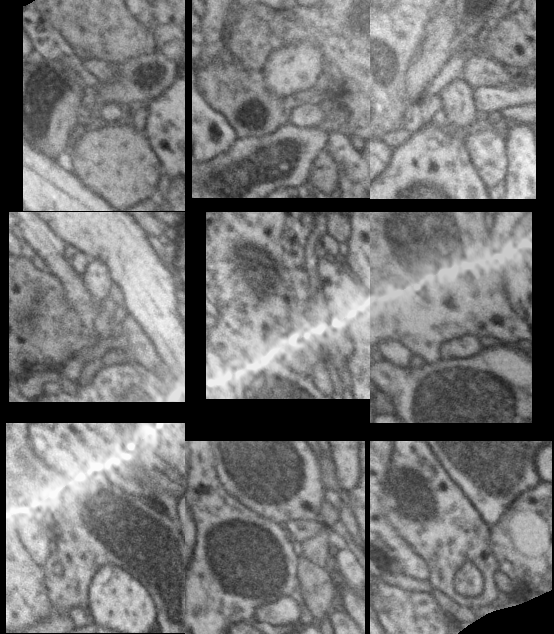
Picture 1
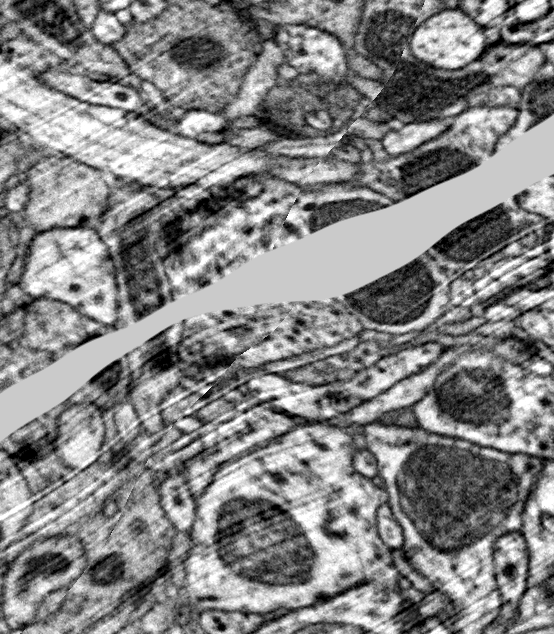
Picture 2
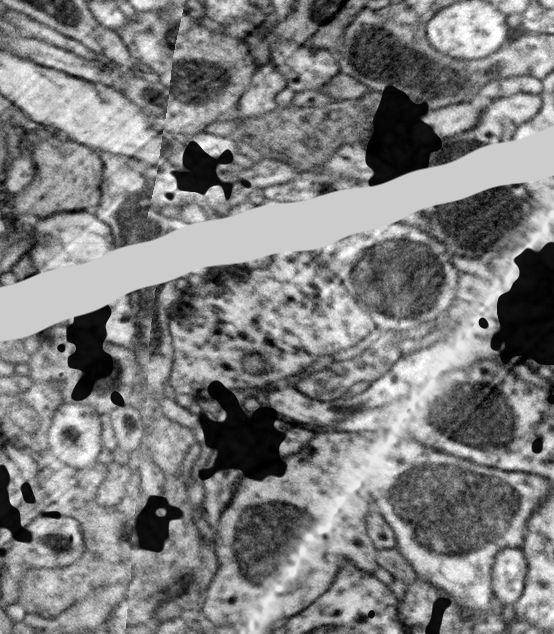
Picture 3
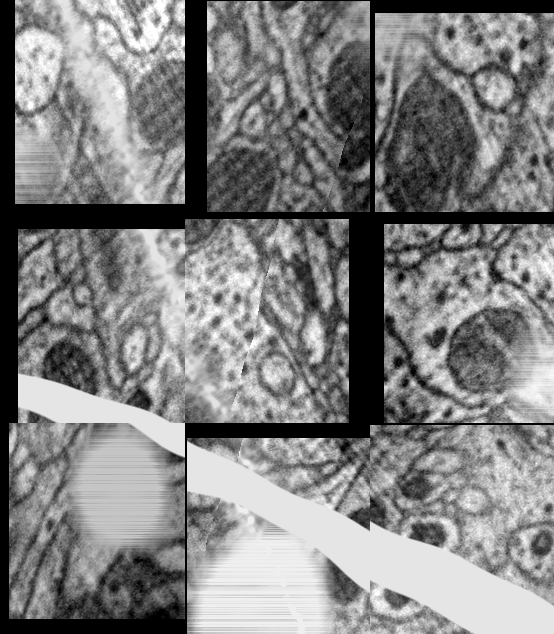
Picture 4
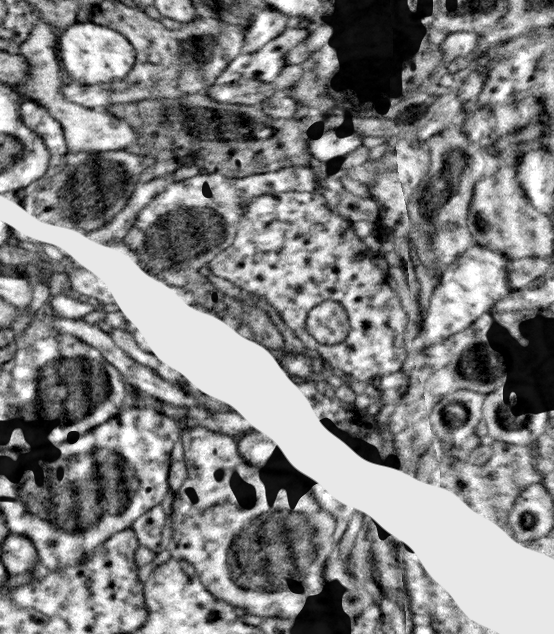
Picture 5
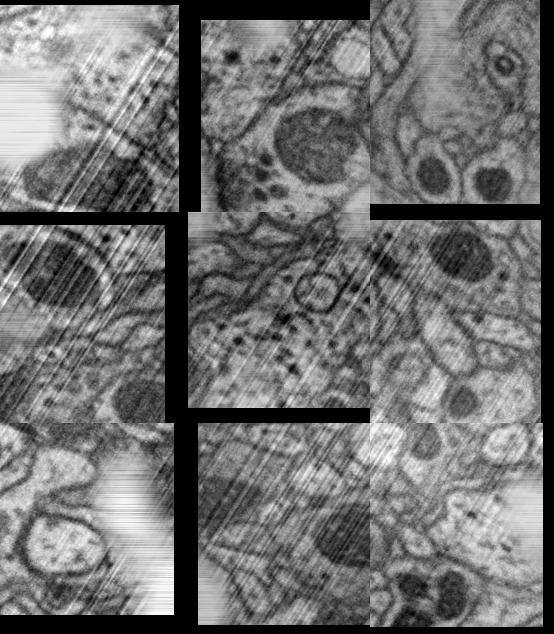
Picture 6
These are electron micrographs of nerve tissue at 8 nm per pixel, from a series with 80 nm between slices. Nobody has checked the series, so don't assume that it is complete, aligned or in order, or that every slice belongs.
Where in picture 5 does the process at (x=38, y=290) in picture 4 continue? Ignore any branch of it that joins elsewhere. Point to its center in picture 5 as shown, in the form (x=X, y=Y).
(x=263, y=65)

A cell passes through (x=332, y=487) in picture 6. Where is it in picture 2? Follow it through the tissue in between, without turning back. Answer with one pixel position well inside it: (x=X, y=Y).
(x=194, y=123)

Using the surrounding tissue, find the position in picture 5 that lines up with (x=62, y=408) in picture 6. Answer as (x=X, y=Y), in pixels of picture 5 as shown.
(x=95, y=233)

